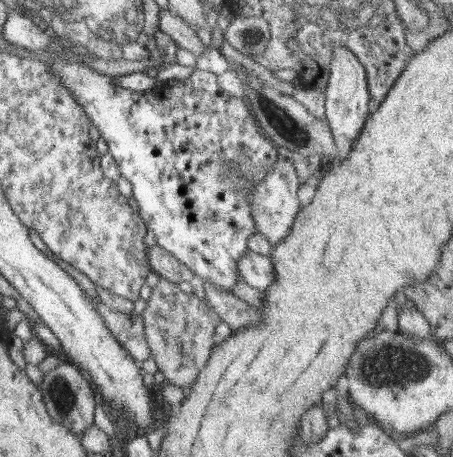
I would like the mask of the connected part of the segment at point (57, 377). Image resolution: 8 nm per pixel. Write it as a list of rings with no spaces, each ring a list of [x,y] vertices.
[[[65,357],[63,364],[44,373],[43,381],[41,382],[43,402],[48,415],[78,437],[84,434],[86,427],[94,424],[96,396],[94,396],[94,391],[92,391],[90,385],[89,377]]]

